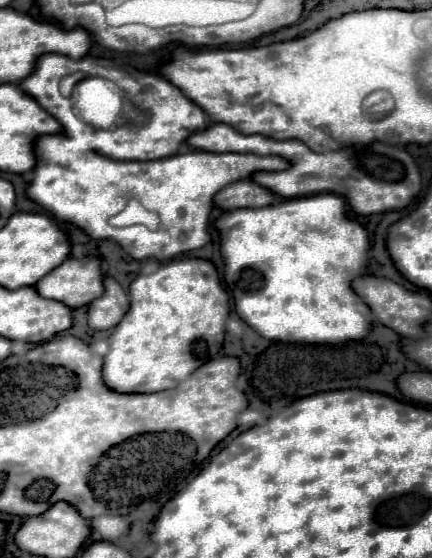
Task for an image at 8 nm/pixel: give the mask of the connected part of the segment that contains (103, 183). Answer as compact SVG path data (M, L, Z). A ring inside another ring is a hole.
M61 133L39 137L35 141L35 157L35 177L27 189L27 195L33 201L51 211L59 221L75 223L93 239L115 239L131 253L131 257L155 257L159 261L199 249L211 241L209 217L219 189L225 189L231 181L249 179L259 169L283 171L291 167L291 163L283 157L209 151L189 151L157 161L115 161L89 147L73 147ZM131 199L141 201L147 211L159 215L161 225L157 231L149 231L139 225L109 225L109 219L123 211Z

